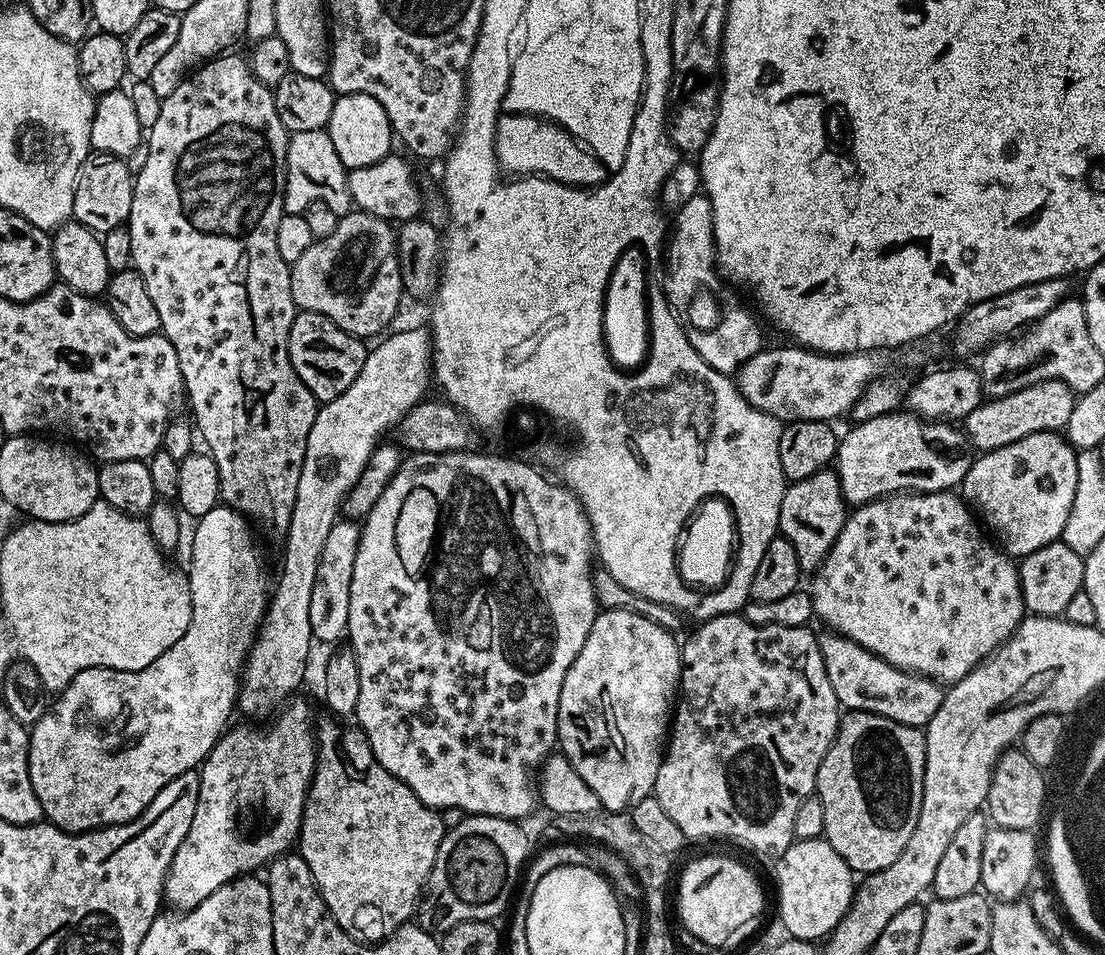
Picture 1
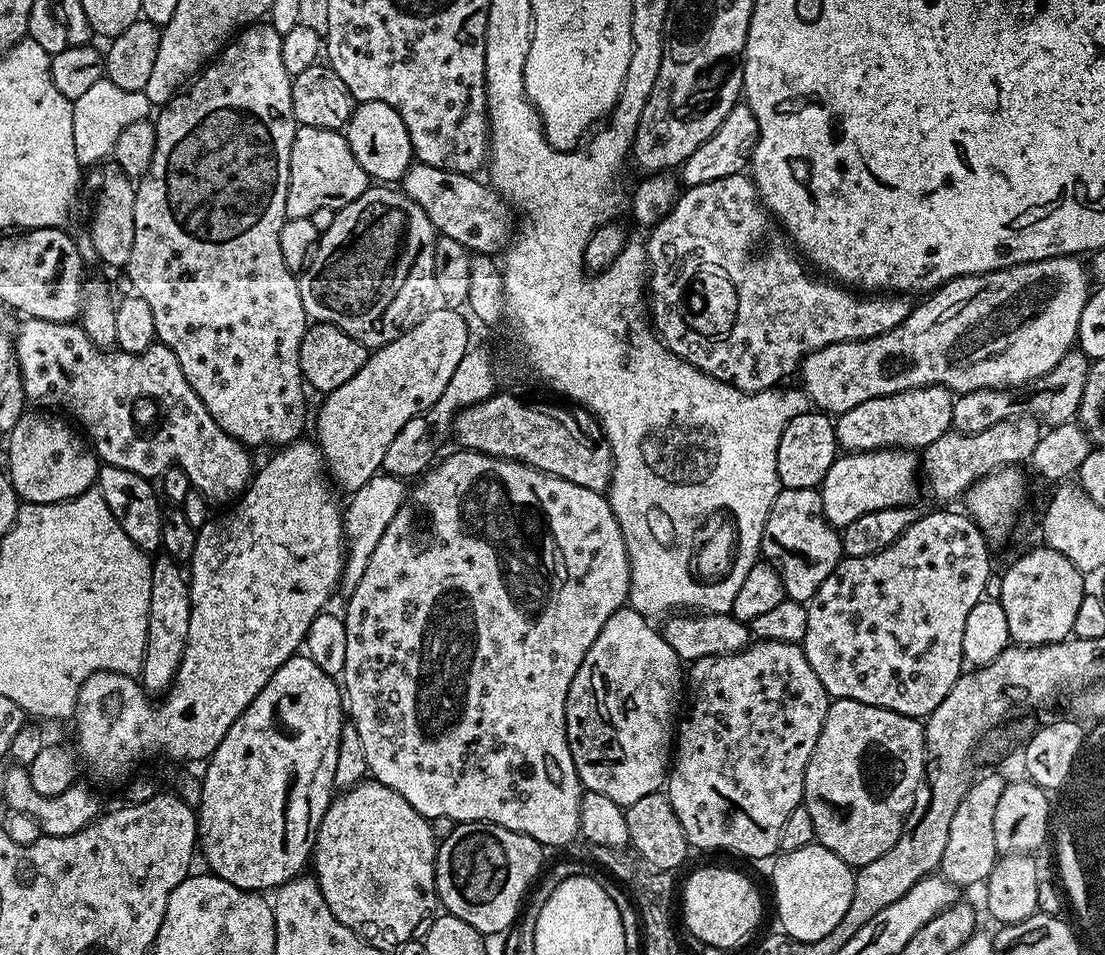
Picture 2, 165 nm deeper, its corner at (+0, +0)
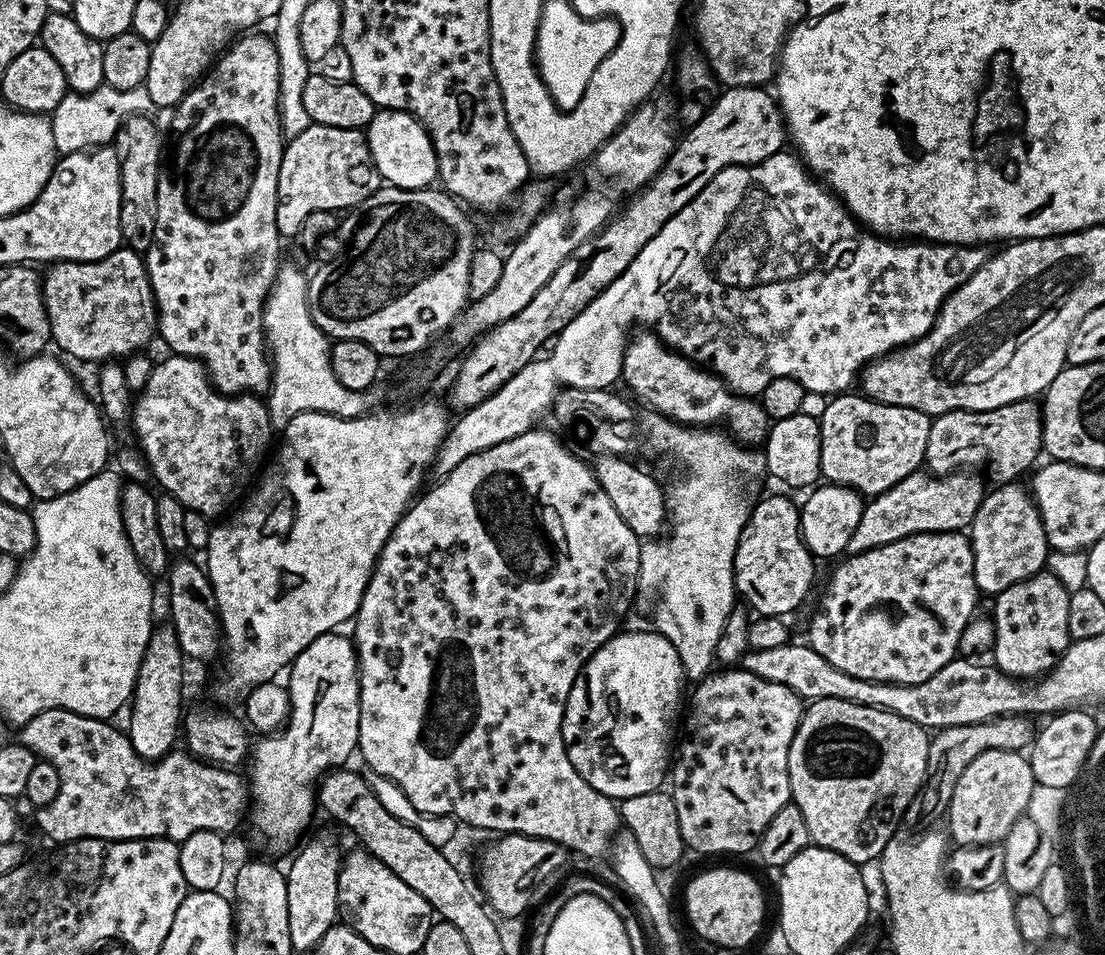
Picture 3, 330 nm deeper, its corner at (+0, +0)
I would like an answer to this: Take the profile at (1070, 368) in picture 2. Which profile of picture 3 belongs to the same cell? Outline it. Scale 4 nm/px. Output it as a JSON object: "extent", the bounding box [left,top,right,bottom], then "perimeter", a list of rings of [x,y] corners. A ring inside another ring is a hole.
{"extent":[924,399,1043,485],"perimeter":[[[1035,399],[1019,400],[994,410],[982,410],[981,412],[954,410],[935,417],[930,426],[930,439],[926,441],[924,464],[929,473],[937,476],[948,476],[952,472],[980,470],[976,468],[988,467],[989,474],[996,479],[995,483],[1002,485],[1019,481],[1020,475],[1024,471],[1027,473],[1041,459],[1039,456],[1042,456],[1043,446],[1041,405]]]}

